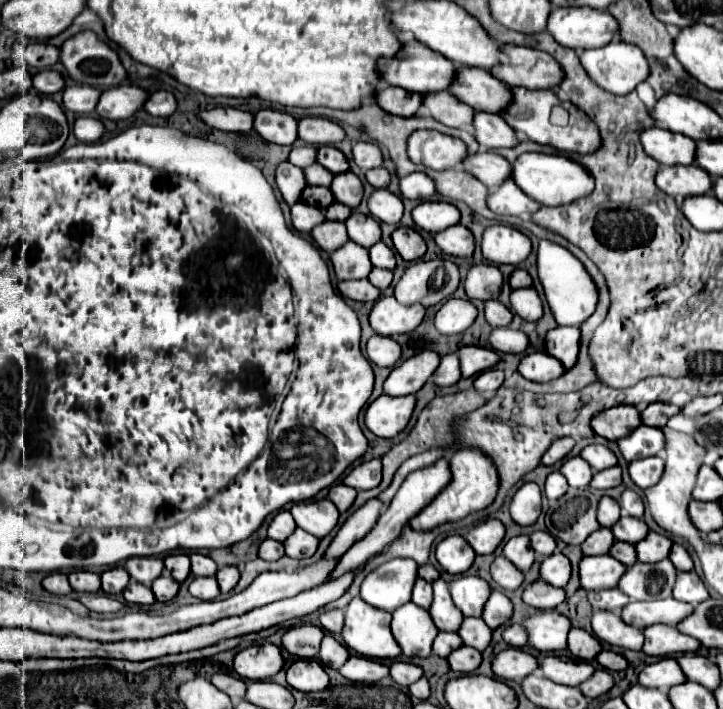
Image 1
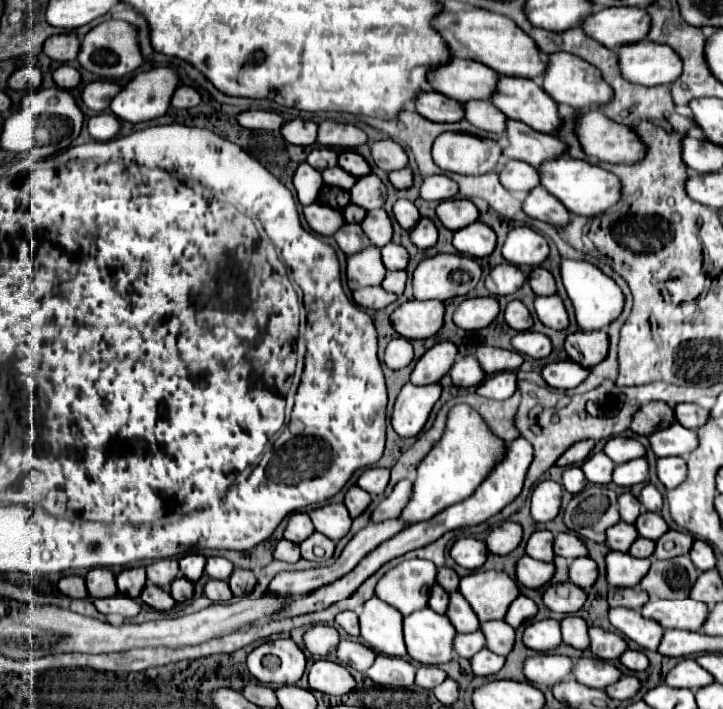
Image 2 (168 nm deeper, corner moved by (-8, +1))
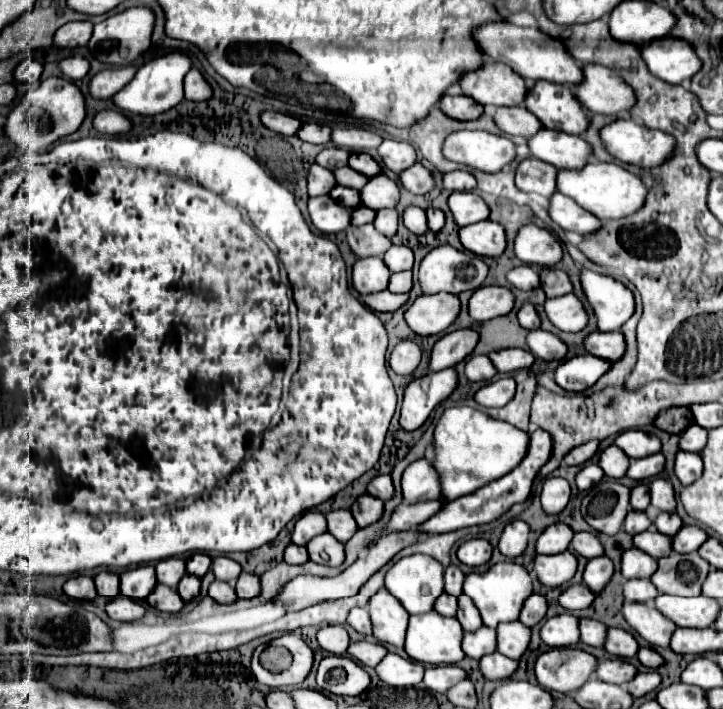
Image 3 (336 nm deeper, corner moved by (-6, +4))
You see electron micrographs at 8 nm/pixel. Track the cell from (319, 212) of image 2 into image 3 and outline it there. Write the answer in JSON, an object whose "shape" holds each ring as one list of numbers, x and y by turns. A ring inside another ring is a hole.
{"shape":[[318,196,308,200,310,220,322,234,338,234,350,226,350,210,338,206,330,196]]}

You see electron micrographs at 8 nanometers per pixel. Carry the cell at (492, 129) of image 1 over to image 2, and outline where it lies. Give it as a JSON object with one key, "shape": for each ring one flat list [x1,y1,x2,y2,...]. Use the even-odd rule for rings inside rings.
{"shape":[[508,119,506,121,506,133,504,133,506,145,502,149,504,159,520,159,530,165,540,165,540,161,564,155,566,145,548,133,540,133,530,129,528,125]]}

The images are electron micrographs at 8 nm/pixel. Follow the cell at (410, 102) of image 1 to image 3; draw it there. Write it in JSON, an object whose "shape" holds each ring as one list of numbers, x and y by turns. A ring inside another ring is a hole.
{"shape":[[444,96,440,108,444,114,456,120,476,120,484,114,484,106,466,96]]}

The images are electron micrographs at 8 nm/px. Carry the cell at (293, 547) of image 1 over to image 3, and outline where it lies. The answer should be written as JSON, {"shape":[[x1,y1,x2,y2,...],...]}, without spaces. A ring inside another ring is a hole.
{"shape":[[320,534,318,538,312,538,308,544,308,554,310,560,314,560,316,564,326,564,326,566,340,566,346,558,344,554,344,544,340,544,332,534]]}

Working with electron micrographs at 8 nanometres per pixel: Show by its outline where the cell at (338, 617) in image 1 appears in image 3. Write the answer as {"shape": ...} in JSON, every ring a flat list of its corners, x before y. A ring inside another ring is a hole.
{"shape":[[354,608,354,610,350,610,350,614,348,614,348,624,356,630,356,632,360,632,360,634,364,634,364,636,372,636,372,622,370,622,370,614,368,614,368,608]]}

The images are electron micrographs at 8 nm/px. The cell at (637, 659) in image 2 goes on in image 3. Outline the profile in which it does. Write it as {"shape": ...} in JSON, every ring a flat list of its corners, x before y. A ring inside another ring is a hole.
{"shape":[[640,648,638,658,640,658,640,662,642,662,646,668,654,668,654,670,664,664,664,658,662,658,654,648]]}

